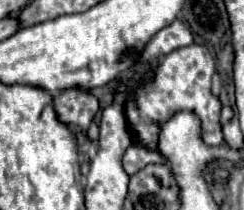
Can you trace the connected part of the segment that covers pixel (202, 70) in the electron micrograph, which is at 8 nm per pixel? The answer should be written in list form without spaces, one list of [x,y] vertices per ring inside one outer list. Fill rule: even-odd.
[[[189,45],[181,47],[169,55],[165,55],[155,69],[153,81],[137,89],[137,101],[125,105],[127,121],[131,131],[149,147],[153,149],[159,135],[159,123],[167,121],[177,111],[195,111],[201,117],[203,127],[203,141],[207,145],[221,145],[223,133],[219,125],[221,103],[215,95],[211,95],[211,77],[215,73],[215,59],[203,45]]]

